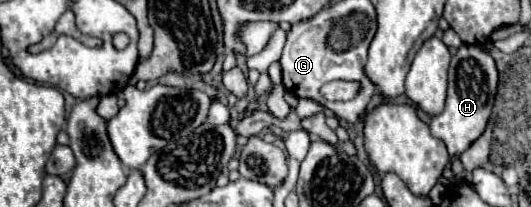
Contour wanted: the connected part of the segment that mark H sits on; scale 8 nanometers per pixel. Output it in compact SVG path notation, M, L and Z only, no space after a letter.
M461 44L457 54L451 58L451 66L449 66L449 88L447 88L445 110L443 114L435 116L429 124L431 134L445 142L451 156L459 156L461 152L465 152L483 134L493 110L497 82L499 82L499 72L495 60L479 46Z

